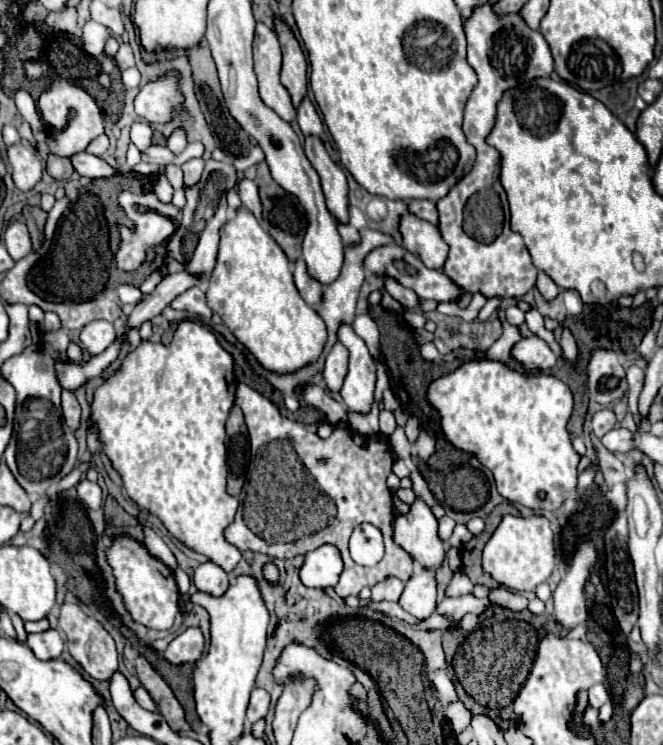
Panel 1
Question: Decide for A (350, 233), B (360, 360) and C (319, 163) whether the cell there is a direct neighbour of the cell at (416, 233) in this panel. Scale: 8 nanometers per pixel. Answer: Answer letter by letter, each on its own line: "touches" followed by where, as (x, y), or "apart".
A: apart
B: apart
C: apart

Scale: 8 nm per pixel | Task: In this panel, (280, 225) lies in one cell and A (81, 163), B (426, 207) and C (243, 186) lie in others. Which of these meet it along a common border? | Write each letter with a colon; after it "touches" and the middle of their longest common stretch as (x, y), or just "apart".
A: apart
B: apart
C: touches (258, 196)

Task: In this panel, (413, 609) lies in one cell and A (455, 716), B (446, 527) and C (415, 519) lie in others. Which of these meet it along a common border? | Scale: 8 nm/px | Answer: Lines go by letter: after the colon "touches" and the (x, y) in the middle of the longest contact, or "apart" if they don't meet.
A: apart
B: apart
C: touches (426, 568)

